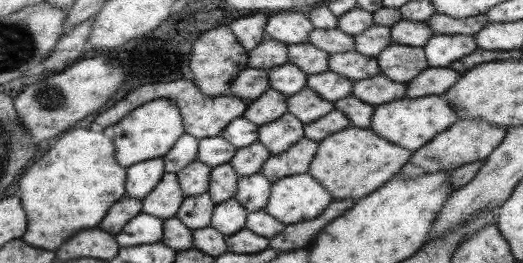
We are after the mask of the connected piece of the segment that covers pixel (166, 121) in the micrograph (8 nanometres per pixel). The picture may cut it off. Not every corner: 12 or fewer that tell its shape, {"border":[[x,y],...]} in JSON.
{"border":[[155,99],[113,125],[127,168],[161,158],[184,134],[174,103]]}

